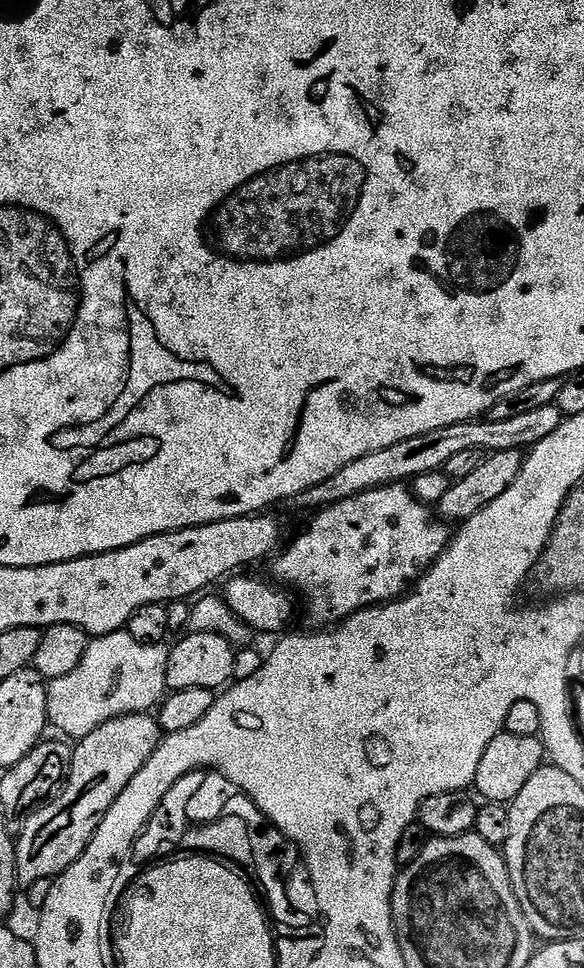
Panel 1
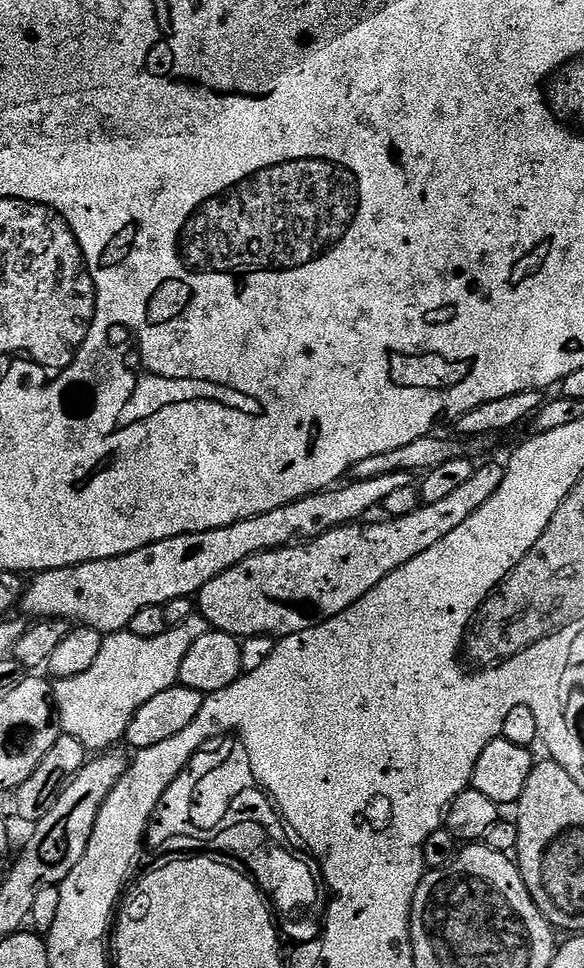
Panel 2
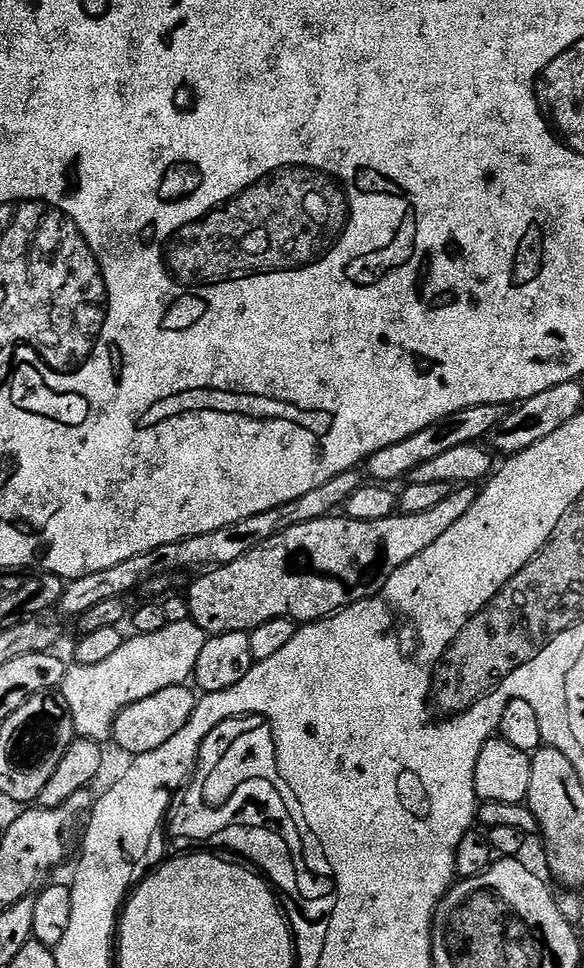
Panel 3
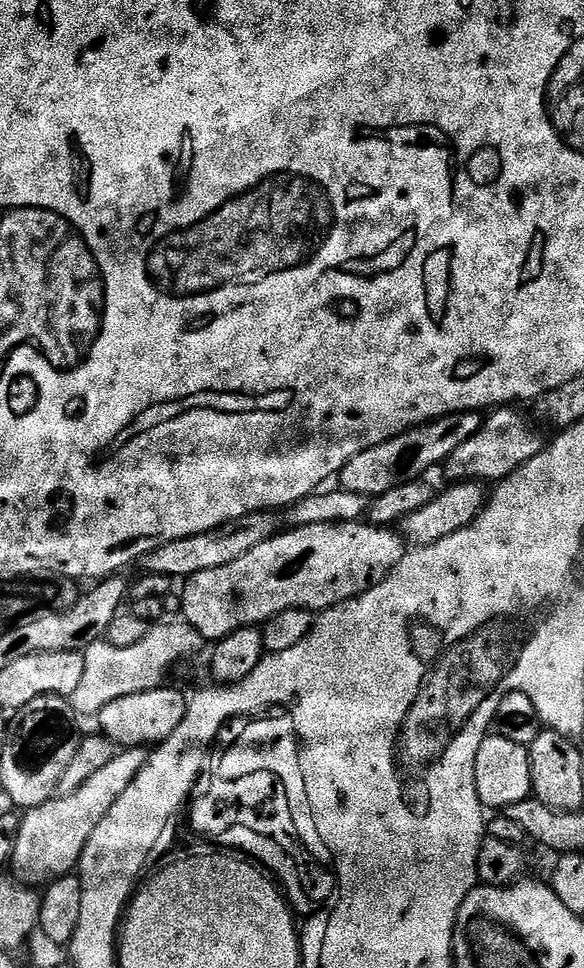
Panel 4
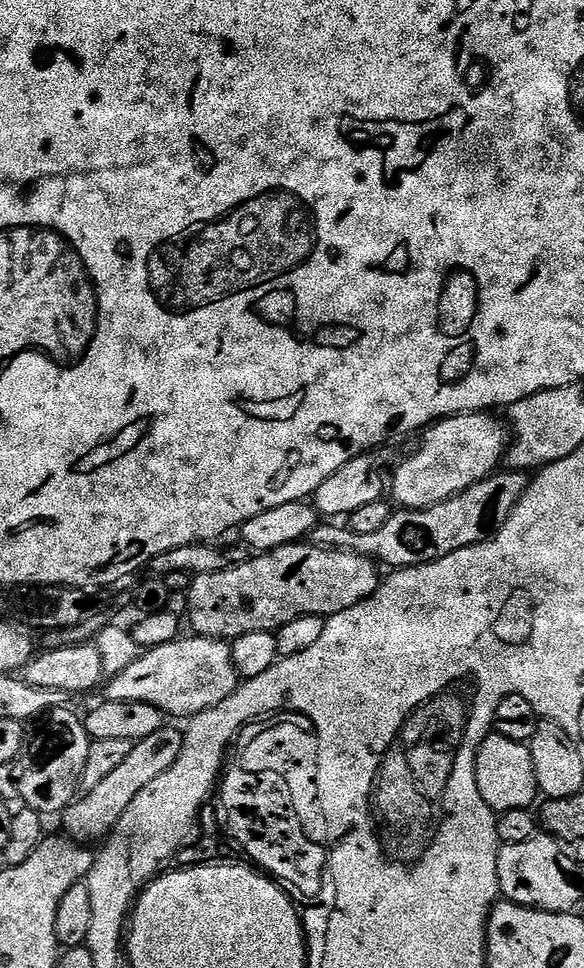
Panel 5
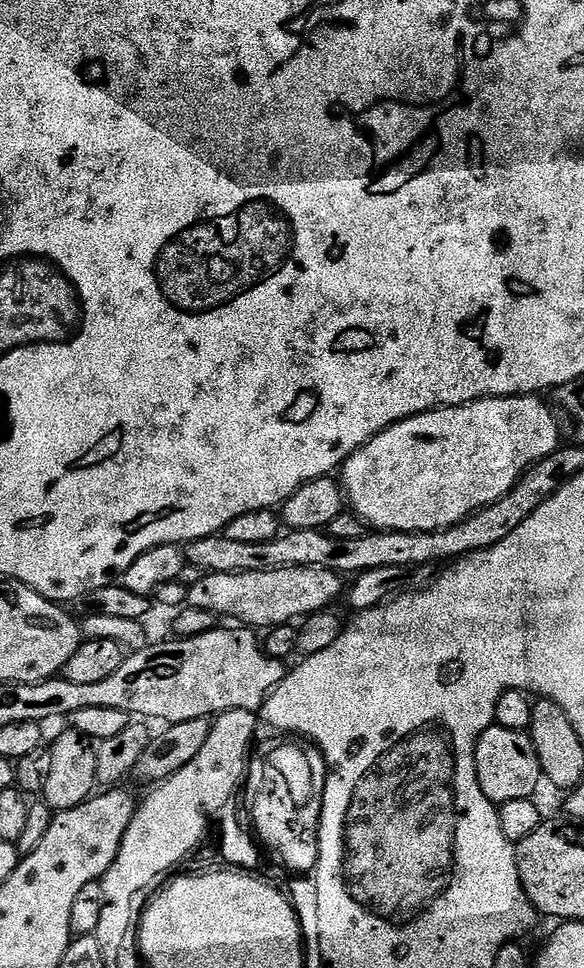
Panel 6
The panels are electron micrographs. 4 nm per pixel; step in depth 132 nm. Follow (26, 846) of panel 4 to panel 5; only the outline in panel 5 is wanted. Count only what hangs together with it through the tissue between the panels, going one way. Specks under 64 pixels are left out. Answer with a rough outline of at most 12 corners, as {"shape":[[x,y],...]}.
{"shape":[[183,731],[135,741],[92,792],[64,809],[77,842],[107,837],[130,802],[178,760]]}

